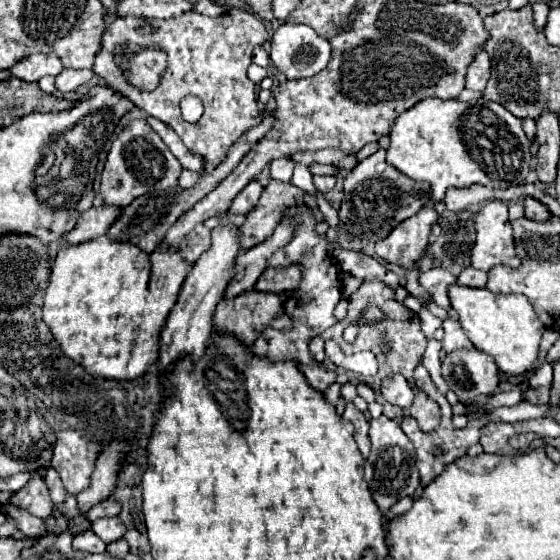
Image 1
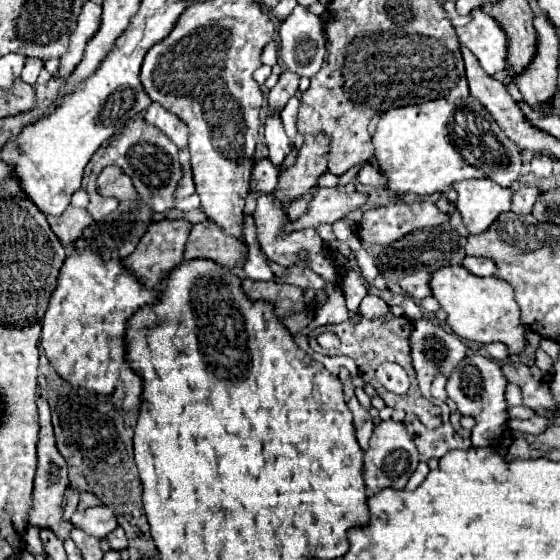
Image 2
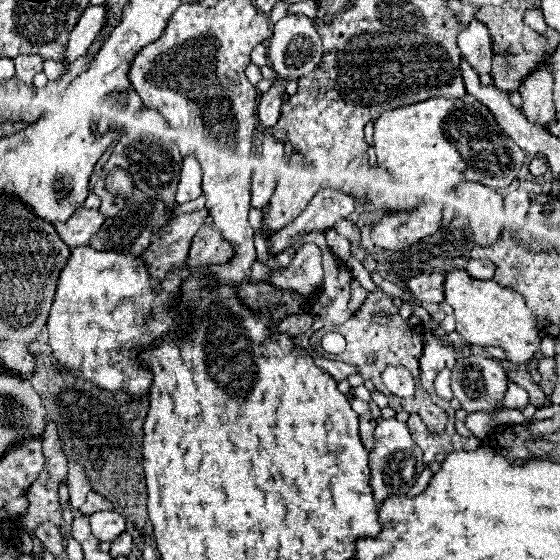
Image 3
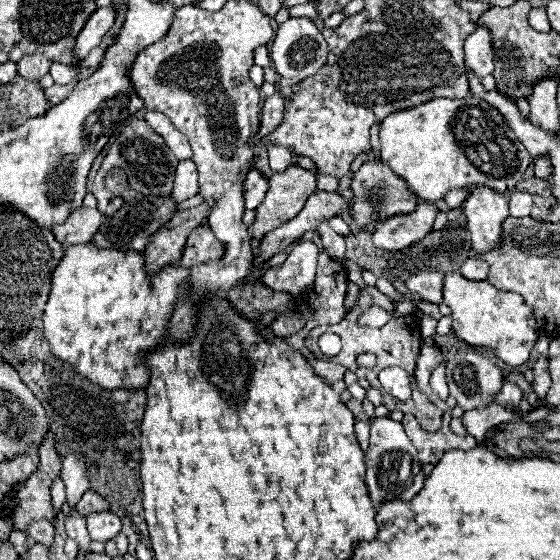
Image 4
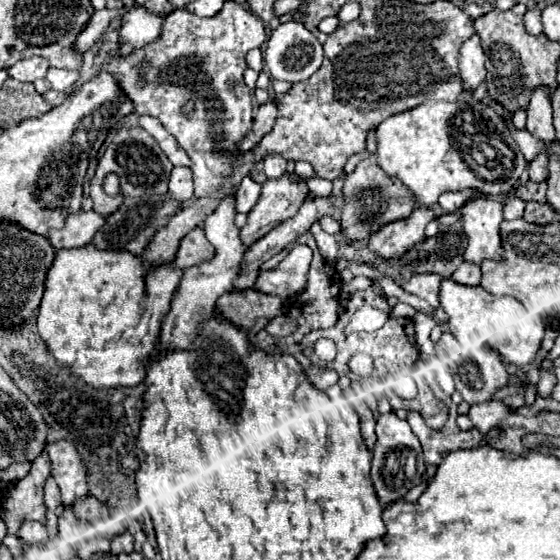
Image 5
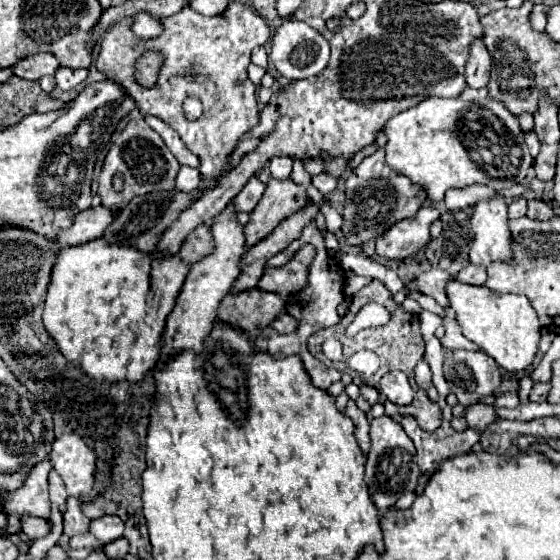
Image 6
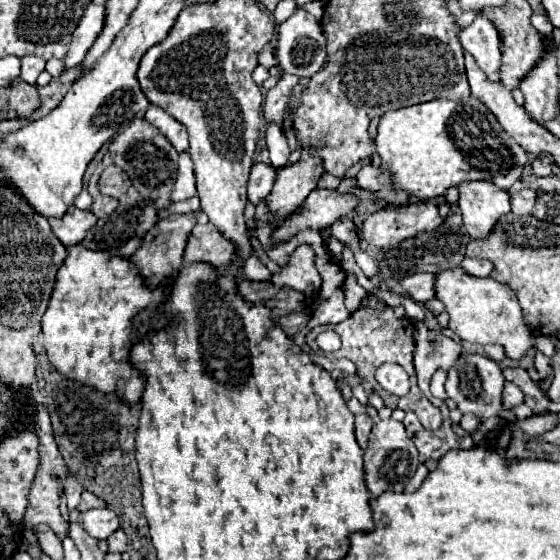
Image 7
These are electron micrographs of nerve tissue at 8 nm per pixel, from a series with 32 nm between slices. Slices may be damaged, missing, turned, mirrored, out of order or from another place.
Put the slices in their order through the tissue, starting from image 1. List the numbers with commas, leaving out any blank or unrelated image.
1, 6, 5, 4, 3, 7, 2

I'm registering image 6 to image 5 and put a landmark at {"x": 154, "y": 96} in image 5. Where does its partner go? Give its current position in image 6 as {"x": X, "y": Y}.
{"x": 160, "y": 93}

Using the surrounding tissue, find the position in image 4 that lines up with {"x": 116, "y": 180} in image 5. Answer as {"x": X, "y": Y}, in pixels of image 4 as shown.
{"x": 122, "y": 177}

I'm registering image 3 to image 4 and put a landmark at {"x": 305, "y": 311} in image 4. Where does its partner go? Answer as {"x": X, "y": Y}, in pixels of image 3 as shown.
{"x": 310, "y": 312}

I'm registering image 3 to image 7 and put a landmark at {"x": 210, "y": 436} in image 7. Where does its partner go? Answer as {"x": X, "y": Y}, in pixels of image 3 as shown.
{"x": 215, "y": 437}

